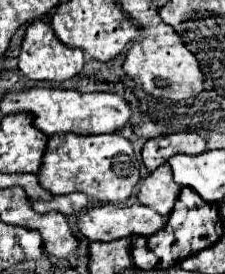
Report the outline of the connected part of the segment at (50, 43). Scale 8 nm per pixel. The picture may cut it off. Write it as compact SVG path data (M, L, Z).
M35 20L27 26L23 44L21 44L21 52L19 52L19 70L31 78L31 80L55 80L55 82L63 82L73 78L75 74L81 72L85 64L85 52L81 48L69 48L65 46L55 32L51 30L49 24Z

